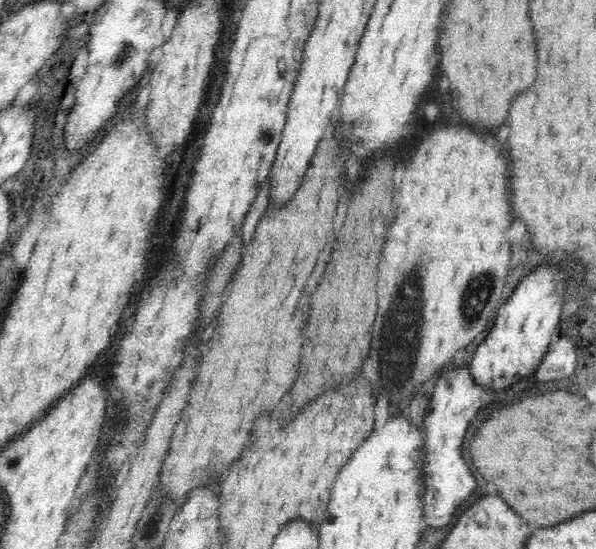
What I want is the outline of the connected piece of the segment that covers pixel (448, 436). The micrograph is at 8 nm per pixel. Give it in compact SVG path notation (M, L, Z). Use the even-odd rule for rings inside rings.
M461 366L452 371L443 372L431 390L431 398L423 421L423 473L425 492L424 524L433 528L447 526L455 516L457 508L468 500L477 488L477 482L463 460L463 438L469 428L469 420L475 418L477 410L483 406L481 396L485 388L479 385L469 367Z

